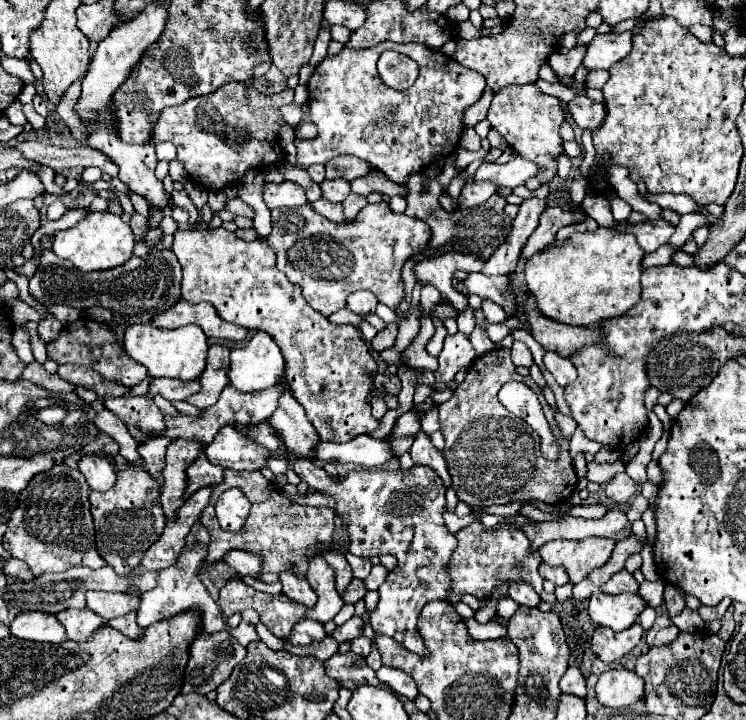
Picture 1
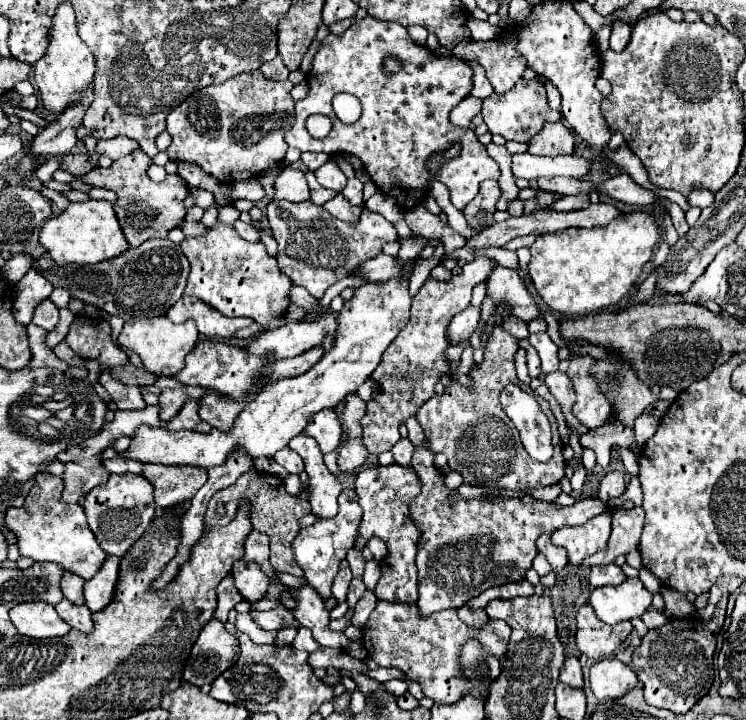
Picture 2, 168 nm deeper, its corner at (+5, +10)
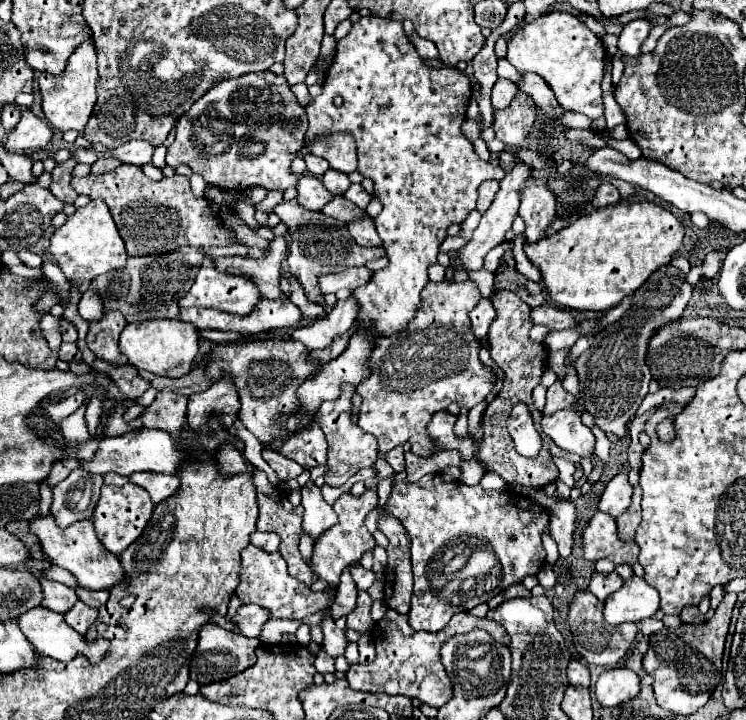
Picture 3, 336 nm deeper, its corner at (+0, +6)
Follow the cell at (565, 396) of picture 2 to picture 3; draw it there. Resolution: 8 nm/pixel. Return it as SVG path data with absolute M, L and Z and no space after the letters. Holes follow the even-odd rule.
M560 410L552 416L542 416L542 432L556 444L562 446L562 450L574 452L580 458L592 460L592 472L586 476L590 484L598 482L602 476L602 462L594 456L594 434L590 428L586 428L572 410Z

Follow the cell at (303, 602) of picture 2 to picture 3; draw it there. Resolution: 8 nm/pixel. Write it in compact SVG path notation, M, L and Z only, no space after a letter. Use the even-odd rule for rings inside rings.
M326 614L326 620L322 622L322 632L324 632L324 644L322 648L330 654L330 656L342 656L346 646L348 646L348 640L346 640L346 634L344 630L336 628L334 620L330 618L330 614Z

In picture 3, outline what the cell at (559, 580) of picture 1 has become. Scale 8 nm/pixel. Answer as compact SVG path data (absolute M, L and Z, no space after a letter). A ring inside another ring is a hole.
M570 500L556 502L548 508L548 514L550 514L550 534L558 544L560 556L568 558L576 530L576 508Z

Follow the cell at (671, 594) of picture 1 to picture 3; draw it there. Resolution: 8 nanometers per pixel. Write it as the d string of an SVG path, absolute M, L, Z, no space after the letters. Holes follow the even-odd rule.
M686 606L686 610L682 610L680 618L686 624L702 624L704 622L704 616L700 614L700 610L696 606Z

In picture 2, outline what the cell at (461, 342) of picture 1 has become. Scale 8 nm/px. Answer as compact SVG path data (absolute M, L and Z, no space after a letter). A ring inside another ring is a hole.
M473 306L465 308L465 310L463 310L461 314L457 314L457 316L449 322L449 326L447 326L449 344L451 344L451 346L457 346L457 344L461 344L463 340L467 340L467 338L475 332L477 324L479 324L479 310L473 308Z

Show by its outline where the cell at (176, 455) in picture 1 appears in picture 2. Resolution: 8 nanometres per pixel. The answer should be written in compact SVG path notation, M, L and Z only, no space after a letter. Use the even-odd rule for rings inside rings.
M189 400L185 402L185 406L179 410L179 414L175 418L171 418L165 428L171 432L177 430L195 430L195 432L209 432L211 426L207 422L203 422L197 414L199 410L199 400Z

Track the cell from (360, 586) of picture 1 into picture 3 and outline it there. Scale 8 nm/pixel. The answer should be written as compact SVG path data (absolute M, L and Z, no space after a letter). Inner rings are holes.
M360 592L358 594L358 604L356 610L348 616L346 620L346 628L352 628L356 632L368 632L372 628L372 618L370 618L370 606L372 606L372 598L368 596L368 592Z

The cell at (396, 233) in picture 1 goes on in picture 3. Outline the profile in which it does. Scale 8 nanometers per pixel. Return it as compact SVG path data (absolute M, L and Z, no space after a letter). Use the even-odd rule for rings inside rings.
M296 198L274 206L274 212L288 226L288 230L292 234L292 240L288 244L288 268L302 282L306 296L312 298L312 302L320 302L320 298L322 298L322 294L318 290L318 276L332 274L332 272L344 270L348 266L364 266L368 260L384 256L384 248L358 246L354 242L354 238L350 236L348 228L342 226L342 222L338 222L334 218L326 218L322 212L310 212L310 210L302 208L296 202ZM314 228L320 228L324 232L314 230Z

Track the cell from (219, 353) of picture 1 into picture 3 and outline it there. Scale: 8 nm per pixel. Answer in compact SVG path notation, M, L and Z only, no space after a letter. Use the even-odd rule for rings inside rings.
M158 392L154 402L140 414L142 428L164 430L174 438L174 442L178 442L180 432L186 424L186 402L188 398L170 392Z

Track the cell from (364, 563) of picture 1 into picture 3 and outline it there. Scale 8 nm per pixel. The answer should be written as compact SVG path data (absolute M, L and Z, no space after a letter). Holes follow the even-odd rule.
M358 564L358 566L354 566L354 568L350 568L350 574L352 574L352 578L354 578L354 582L356 582L356 588L358 588L358 590L368 590L368 588L370 588L370 584L374 582L374 572L372 572L372 570L362 568L360 564Z

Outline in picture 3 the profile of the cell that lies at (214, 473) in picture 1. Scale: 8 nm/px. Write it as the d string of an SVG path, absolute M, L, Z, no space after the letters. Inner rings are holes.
M150 472L132 474L132 476L130 476L130 482L142 486L142 488L150 494L150 498L152 498L154 504L166 500L166 498L168 498L170 494L174 494L174 492L178 490L178 486L180 486L178 478L172 476L172 474L150 474Z

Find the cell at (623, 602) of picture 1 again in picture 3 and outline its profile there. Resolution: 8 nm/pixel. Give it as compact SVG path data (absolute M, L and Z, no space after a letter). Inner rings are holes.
M632 576L620 590L610 594L604 602L604 618L610 624L624 624L624 622L640 622L650 618L660 608L658 590L654 590L644 578Z

